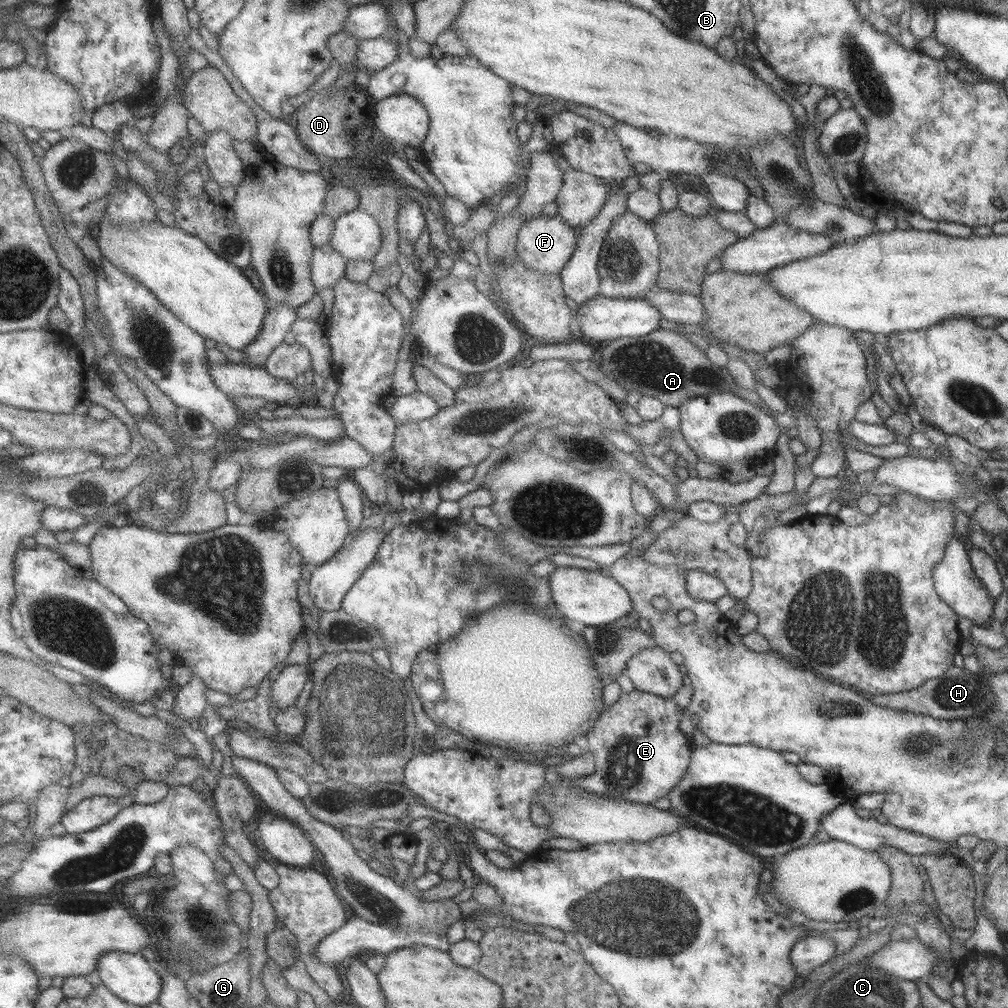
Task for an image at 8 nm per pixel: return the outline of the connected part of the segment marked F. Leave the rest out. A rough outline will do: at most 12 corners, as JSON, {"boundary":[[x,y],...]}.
{"boundary":[[558,214],[527,221],[517,254],[529,270],[557,275],[578,247]]}

